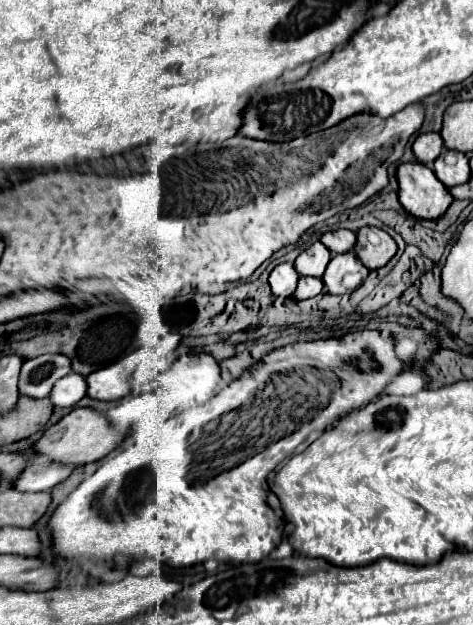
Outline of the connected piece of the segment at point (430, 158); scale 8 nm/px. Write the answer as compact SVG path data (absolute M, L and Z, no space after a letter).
M421 133L413 143L415 157L425 165L433 165L435 157L439 157L441 149L443 149L443 139L439 133Z

